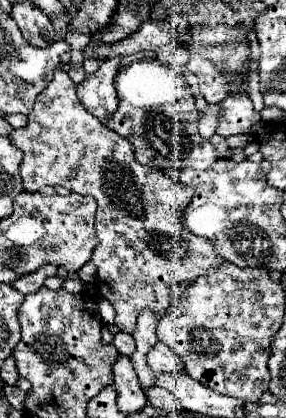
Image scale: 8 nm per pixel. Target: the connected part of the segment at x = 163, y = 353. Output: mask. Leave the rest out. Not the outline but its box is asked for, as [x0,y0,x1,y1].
[148,342,182,372]

